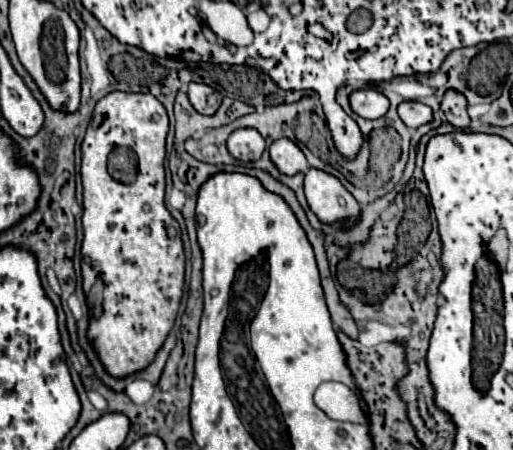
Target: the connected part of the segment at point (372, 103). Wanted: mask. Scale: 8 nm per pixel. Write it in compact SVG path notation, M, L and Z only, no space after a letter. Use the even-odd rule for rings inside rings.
M353 91L349 97L351 109L365 119L381 119L389 111L389 99L379 91Z

